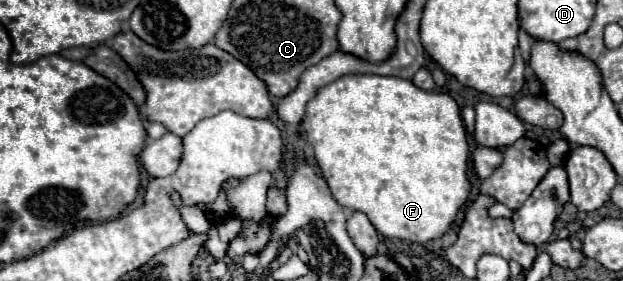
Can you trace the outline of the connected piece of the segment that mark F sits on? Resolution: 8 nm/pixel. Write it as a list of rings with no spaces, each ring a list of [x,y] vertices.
[[[346,74],[316,90],[300,124],[332,196],[344,208],[364,212],[378,234],[410,242],[440,238],[468,198],[468,142],[458,104],[442,92],[426,92],[410,80],[378,74]]]

